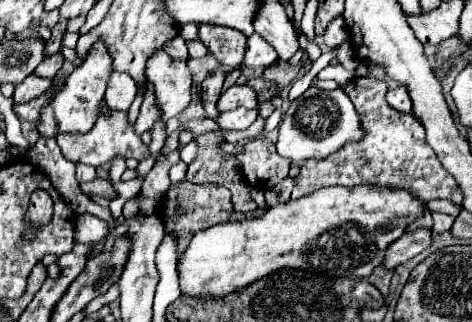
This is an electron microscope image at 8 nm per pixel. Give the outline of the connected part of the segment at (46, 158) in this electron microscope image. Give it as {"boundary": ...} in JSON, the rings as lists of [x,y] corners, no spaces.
{"boundary":[[[40,137],[38,143],[28,151],[30,163],[34,163],[56,187],[60,197],[72,207],[74,213],[94,213],[96,217],[108,221],[109,233],[100,243],[97,243],[92,251],[99,252],[102,250],[108,236],[114,233],[114,219],[110,217],[108,207],[100,207],[98,203],[92,203],[78,187],[78,181],[74,177],[76,165],[72,165],[62,154],[56,139],[44,139]]]}

